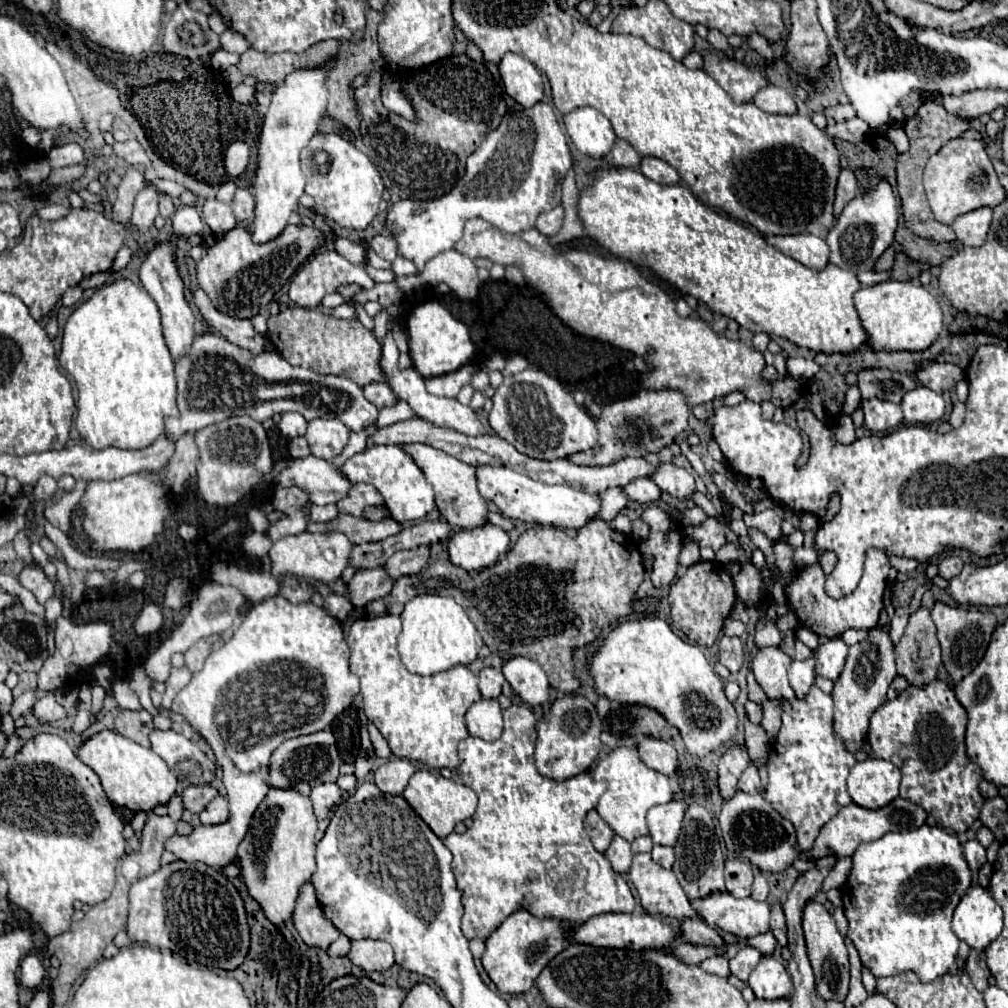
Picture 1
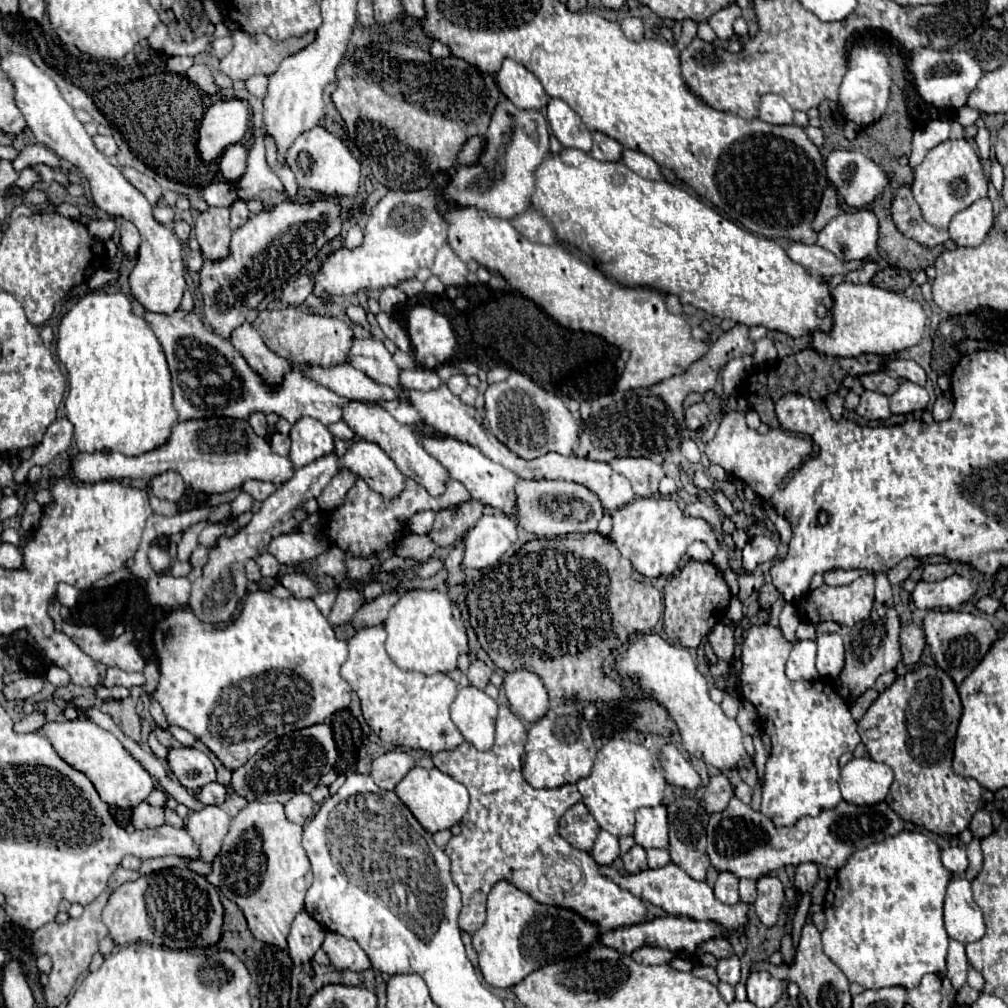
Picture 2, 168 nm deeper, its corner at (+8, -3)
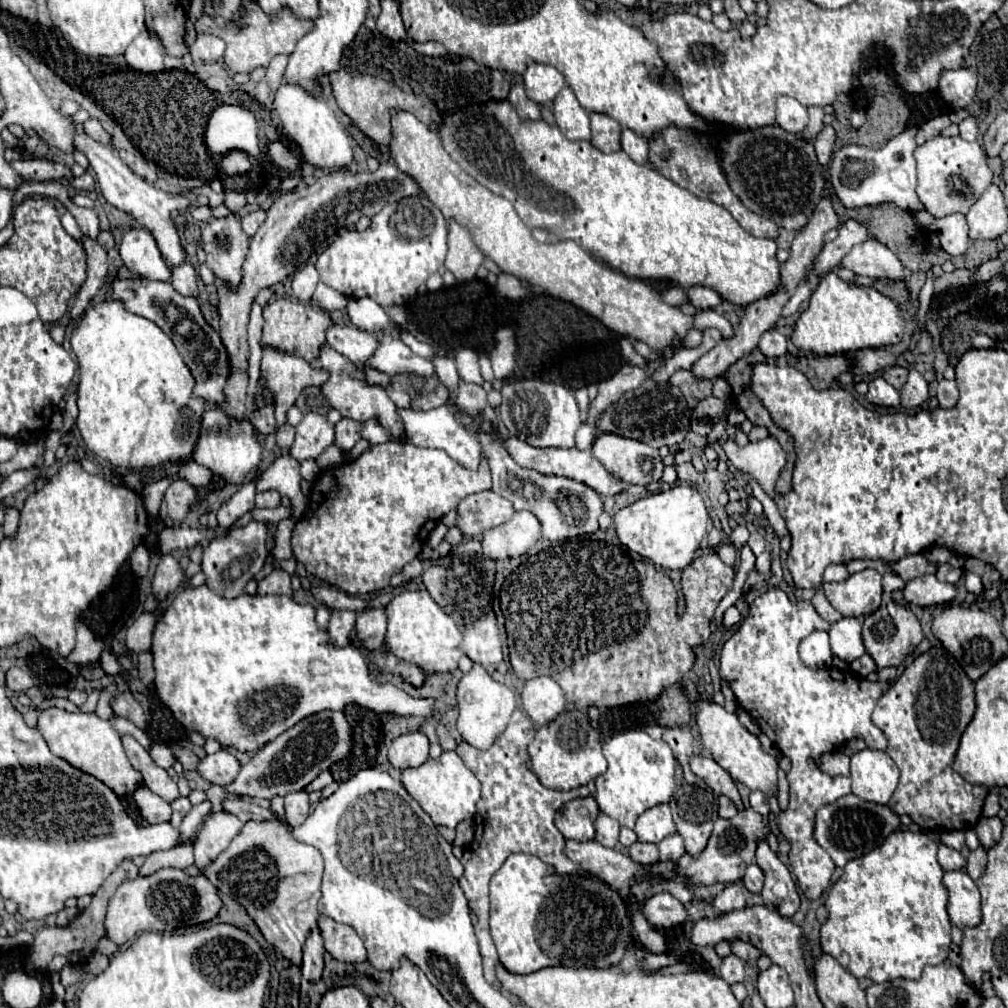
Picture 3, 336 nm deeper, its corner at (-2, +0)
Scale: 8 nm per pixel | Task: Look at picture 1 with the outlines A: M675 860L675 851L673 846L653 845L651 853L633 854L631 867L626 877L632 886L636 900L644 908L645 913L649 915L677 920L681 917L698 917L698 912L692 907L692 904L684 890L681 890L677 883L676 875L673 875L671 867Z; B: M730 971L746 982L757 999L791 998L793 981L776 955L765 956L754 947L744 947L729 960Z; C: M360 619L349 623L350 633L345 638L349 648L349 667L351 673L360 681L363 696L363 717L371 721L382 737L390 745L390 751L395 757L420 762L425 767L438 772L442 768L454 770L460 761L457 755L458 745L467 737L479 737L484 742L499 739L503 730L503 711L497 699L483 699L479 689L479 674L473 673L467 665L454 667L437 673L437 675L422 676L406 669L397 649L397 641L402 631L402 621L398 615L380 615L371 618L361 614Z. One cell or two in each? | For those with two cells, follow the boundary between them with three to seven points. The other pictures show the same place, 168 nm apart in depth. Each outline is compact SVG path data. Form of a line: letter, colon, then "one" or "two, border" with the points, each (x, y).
A: two, border (651, 853), (650, 856), (655, 862), (670, 870)
B: two, border (765, 956), (751, 971), (746, 982)
C: two, border (482, 698), (477, 700), (465, 713), (465, 726), (469, 735)

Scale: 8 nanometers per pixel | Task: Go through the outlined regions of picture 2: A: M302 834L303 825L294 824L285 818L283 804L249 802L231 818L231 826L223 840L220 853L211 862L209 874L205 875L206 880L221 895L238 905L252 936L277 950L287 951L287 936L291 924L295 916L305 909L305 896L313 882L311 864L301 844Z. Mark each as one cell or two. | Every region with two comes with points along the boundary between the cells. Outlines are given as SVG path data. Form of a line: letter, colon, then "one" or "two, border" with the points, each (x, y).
A: one

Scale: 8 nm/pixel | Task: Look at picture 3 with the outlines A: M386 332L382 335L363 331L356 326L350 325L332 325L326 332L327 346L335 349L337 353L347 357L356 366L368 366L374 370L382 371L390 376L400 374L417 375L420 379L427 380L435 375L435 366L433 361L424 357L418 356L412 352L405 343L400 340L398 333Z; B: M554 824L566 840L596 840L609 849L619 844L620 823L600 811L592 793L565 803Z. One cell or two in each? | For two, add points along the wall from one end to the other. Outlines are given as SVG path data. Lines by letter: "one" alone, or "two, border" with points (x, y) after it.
A: two, border (379, 337), (377, 348), (364, 364)
B: two, border (600, 811), (594, 823), (595, 839)

